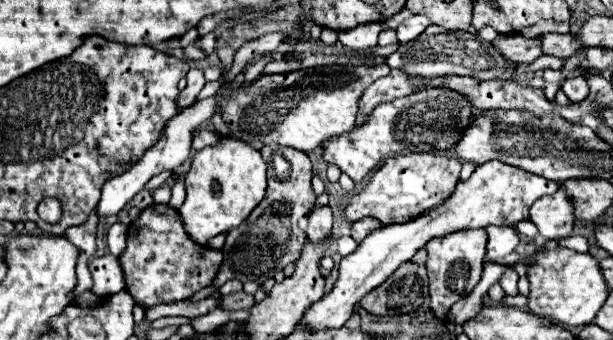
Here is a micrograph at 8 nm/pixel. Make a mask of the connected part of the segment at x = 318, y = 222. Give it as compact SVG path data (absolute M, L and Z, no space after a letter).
M318 207L308 217L308 239L312 243L320 243L320 239L326 239L332 233L332 209L330 207Z

